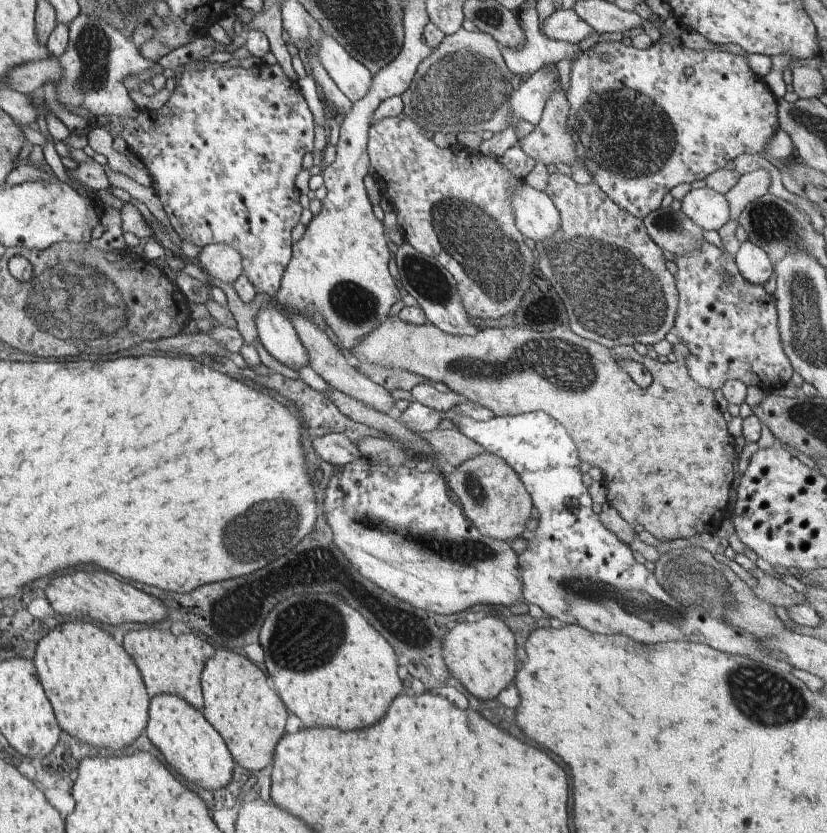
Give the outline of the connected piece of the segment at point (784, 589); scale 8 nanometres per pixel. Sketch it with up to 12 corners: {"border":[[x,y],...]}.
{"border":[[758,567],[752,590],[760,600],[786,609],[806,604],[804,593]]}

